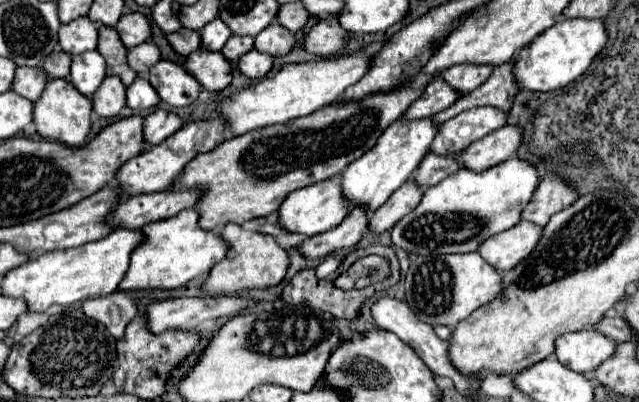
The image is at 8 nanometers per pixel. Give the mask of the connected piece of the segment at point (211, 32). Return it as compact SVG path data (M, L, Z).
M216 17L200 31L200 35L202 35L202 47L210 51L220 51L224 43L230 39L232 31L228 29L228 25L224 25L224 21L220 21L220 17Z

